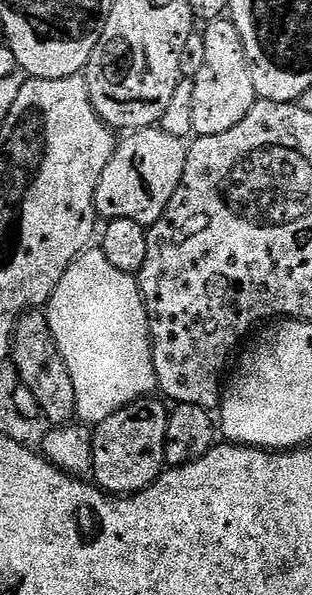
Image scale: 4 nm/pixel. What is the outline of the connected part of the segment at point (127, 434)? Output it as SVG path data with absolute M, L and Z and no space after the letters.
M155 398L135 400L117 414L105 418L105 422L94 425L91 472L94 483L104 492L120 498L133 496L146 490L165 471L165 430L169 408L163 404L158 404Z

